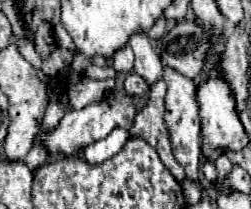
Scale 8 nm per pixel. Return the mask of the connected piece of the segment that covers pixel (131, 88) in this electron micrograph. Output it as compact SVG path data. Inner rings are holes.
M129 73L125 79L125 91L129 95L145 95L149 93L149 85L137 73Z

